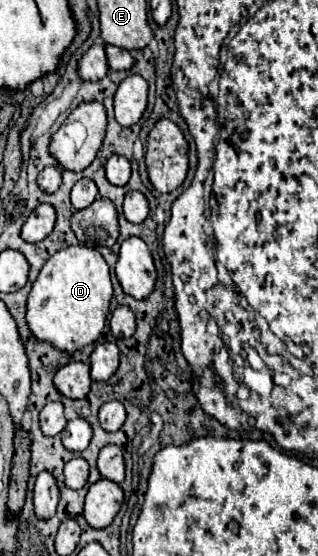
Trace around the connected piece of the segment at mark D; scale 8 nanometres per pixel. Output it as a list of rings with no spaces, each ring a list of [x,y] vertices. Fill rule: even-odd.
[[[74,245],[56,251],[46,261],[28,295],[24,319],[34,339],[50,343],[58,351],[70,353],[96,343],[106,325],[110,299],[110,271],[102,255],[96,249]]]

